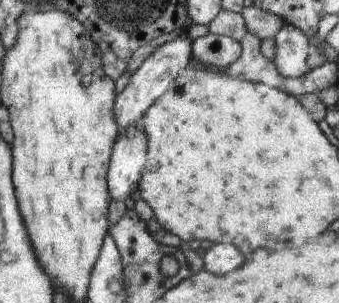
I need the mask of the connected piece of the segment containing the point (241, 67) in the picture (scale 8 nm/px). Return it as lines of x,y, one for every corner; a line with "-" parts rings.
249,33
240,43
242,51
240,57
224,69
225,72
230,77
240,78
240,81
263,83
283,90
282,75
276,71
274,63
260,51
261,39

